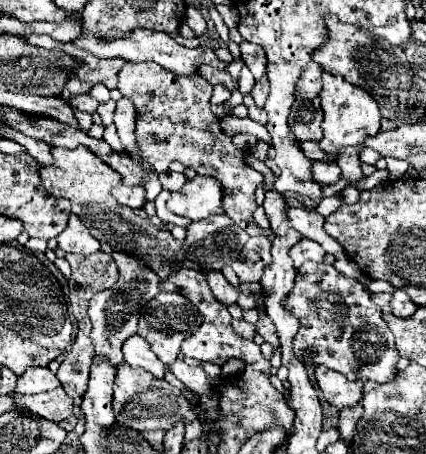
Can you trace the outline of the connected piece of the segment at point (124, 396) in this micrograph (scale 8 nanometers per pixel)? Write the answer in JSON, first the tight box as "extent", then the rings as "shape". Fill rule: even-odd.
{"extent":[113,363,197,431],"shape":[[[127,363],[117,367],[115,383],[113,383],[113,413],[117,423],[125,429],[145,431],[145,429],[161,429],[169,431],[177,421],[197,421],[197,411],[193,411],[191,403],[181,395],[179,389],[169,385],[167,381],[149,377],[143,369],[129,367]]]}

